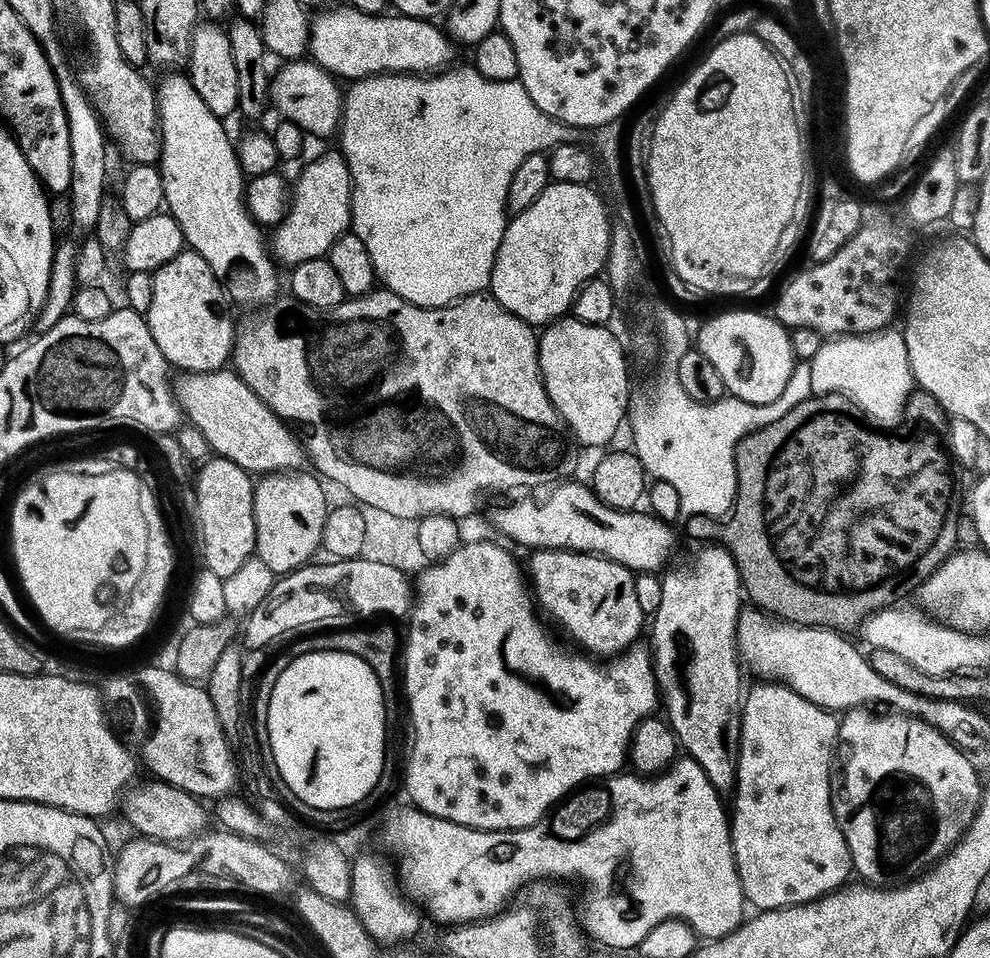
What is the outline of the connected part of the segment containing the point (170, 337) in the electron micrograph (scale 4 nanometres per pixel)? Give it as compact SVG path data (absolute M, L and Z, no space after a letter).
M185 250L161 268L151 273L153 280L153 300L146 315L148 329L158 342L158 350L167 358L173 369L185 372L219 372L229 363L232 346L236 342L237 329L232 328L232 316L226 299L224 285L216 279L210 266L197 252Z

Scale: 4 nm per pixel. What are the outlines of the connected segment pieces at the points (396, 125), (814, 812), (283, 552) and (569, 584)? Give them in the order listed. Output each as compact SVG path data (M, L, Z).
M449 67L435 74L381 74L364 76L344 96L344 121L340 124L339 151L343 152L348 164L348 173L352 175L352 223L351 231L362 238L362 246L366 246L366 254L370 254L370 262L374 266L379 283L394 294L398 294L406 302L417 304L423 308L442 308L456 303L464 296L472 296L476 292L484 292L492 278L492 267L496 261L496 251L504 237L506 213L508 212L508 191L510 178L527 156L535 156L545 150L568 142L576 142L582 134L579 127L572 127L552 119L526 94L519 79L488 80L475 67Z
M758 682L748 694L745 695L742 709L740 728L740 751L737 762L736 785L734 801L736 805L730 808L730 831L732 833L732 853L736 855L736 869L740 875L740 885L744 891L744 899L759 911L772 911L778 908L796 907L799 904L811 904L827 896L833 890L849 883L848 876L853 875L850 850L846 846L846 838L842 838L842 830L834 818L832 809L832 785L834 783L834 767L832 768L832 754L838 746L839 719L829 709L819 707L816 703L802 698L792 688L779 682Z
M289 470L269 472L255 481L252 490L256 527L254 556L261 559L272 573L287 574L303 568L315 557L312 555L316 551L321 551L330 503L324 497L325 485L315 475L312 476L307 476L304 470Z
M562 548L536 550L531 556L532 561L529 562L528 568L526 564L526 572L539 607L541 604L577 640L575 643L585 653L611 658L641 639L640 627L643 624L645 627L646 616L644 620L644 608L640 605L639 594L636 593L637 577L631 568L607 560L604 556L594 556L591 552L570 552Z

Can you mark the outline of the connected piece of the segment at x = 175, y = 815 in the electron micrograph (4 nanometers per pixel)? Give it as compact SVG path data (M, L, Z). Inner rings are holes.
M160 779L150 782L134 782L121 795L120 811L127 822L141 837L164 843L179 843L198 836L208 825L210 814L202 808L203 803L190 793L178 789Z

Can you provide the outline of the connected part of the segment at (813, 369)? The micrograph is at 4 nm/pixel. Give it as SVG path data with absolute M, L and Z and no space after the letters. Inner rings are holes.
M889 326L878 332L845 334L825 339L818 354L807 361L812 395L825 396L831 392L841 392L863 415L865 412L873 420L869 420L873 425L884 430L891 429L891 424L899 422L904 412L904 403L914 389L904 334L894 329Z

